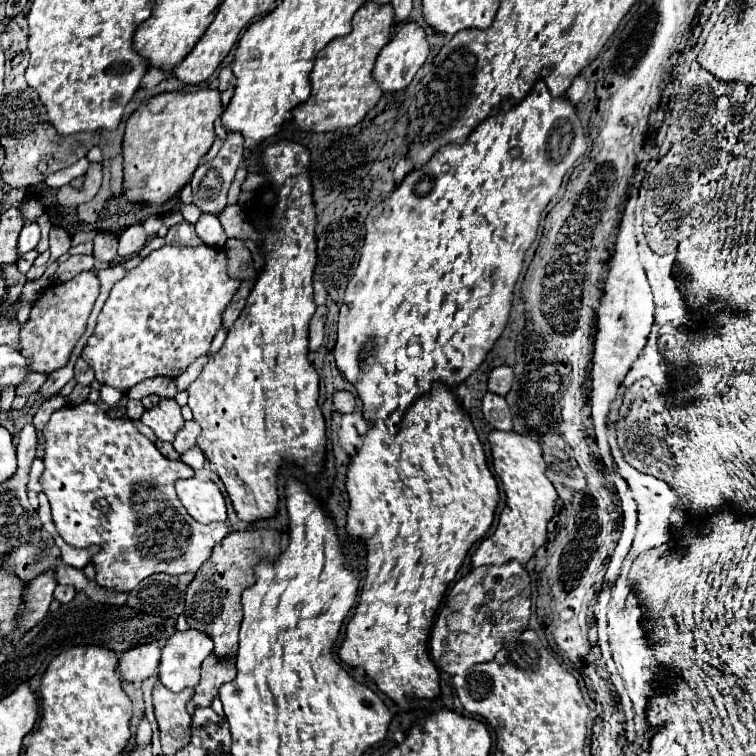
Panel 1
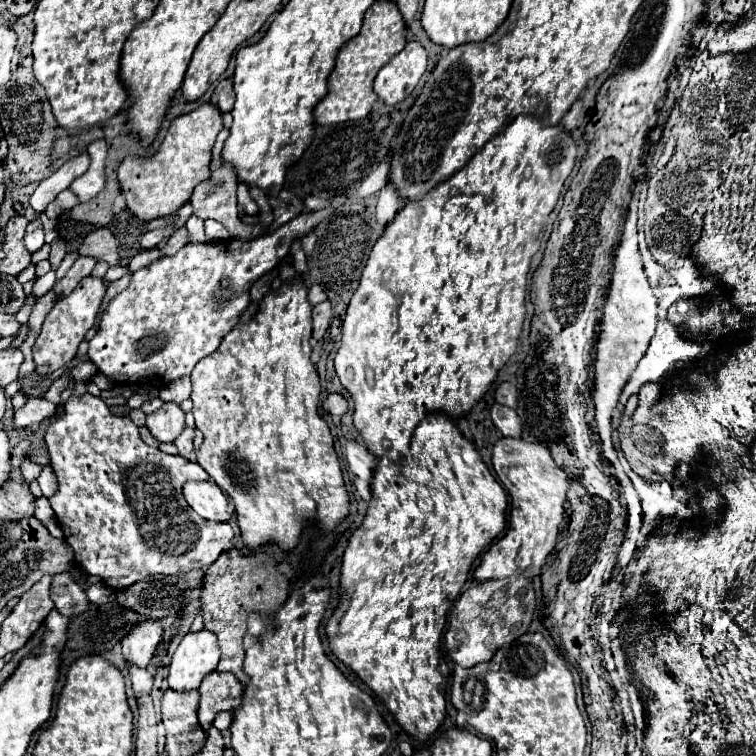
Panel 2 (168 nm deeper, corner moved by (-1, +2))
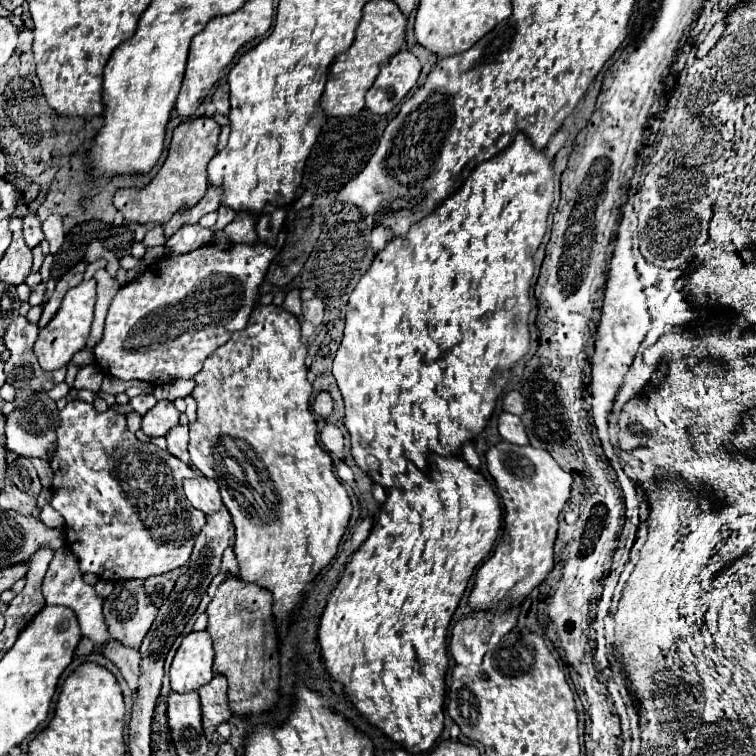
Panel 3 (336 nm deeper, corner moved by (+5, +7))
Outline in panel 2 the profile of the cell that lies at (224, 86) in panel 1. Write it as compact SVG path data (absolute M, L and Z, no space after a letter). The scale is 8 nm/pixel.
M223 79L217 83L215 87L217 93L217 107L221 113L231 111L233 109L233 101L235 101L235 91L233 91L233 81L231 79Z

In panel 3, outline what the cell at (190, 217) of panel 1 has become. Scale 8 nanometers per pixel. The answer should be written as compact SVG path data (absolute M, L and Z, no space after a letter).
M239 212L235 216L235 220L222 232L227 234L233 242L239 242L239 244L255 244L255 242L259 242L257 232L255 232L255 216L249 214L249 212Z

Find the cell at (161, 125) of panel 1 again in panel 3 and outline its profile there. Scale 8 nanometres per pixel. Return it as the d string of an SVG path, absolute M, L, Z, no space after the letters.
M189 118L179 124L173 132L173 140L169 146L169 154L157 176L141 190L129 188L119 190L113 198L115 208L123 214L127 222L137 224L165 224L175 212L181 208L195 206L207 192L207 164L217 154L217 138L219 138L219 124L213 118Z

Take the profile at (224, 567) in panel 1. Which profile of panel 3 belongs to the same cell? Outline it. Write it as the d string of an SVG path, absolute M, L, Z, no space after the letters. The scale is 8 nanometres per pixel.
M235 576L225 578L207 606L207 632L211 634L215 648L213 672L223 674L229 680L227 700L233 716L269 712L279 700L279 654L271 608L273 598L269 590L245 584Z

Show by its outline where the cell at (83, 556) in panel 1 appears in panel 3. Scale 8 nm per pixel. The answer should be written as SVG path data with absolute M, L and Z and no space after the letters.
M49 504L41 510L39 520L41 520L45 526L49 526L49 528L63 528L63 518L61 518L59 512L55 512Z

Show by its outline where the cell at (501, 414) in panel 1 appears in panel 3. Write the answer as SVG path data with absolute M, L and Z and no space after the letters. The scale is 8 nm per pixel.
M503 412L499 416L499 434L511 444L517 444L517 446L527 446L529 444L529 438L525 434L525 426L523 426L521 418L511 416L509 412Z

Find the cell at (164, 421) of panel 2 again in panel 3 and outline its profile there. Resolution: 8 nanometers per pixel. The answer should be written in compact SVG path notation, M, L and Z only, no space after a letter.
M159 400L145 416L141 430L149 436L165 436L173 426L179 424L179 410L169 400Z

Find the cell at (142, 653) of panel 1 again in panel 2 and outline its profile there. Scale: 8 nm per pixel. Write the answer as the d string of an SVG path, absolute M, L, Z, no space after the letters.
M143 621L123 639L123 657L129 665L147 667L155 657L157 645L161 641L161 621Z

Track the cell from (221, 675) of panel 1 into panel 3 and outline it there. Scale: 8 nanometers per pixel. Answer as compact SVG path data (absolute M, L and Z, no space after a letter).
M215 676L209 684L199 688L201 706L203 706L203 728L205 736L211 738L221 722L231 718L231 710L227 704L227 680L225 676Z

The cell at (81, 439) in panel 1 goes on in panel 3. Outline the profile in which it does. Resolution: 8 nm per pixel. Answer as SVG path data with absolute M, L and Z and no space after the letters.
M73 400L61 410L61 426L57 428L57 452L51 458L53 468L53 500L51 506L65 518L67 548L79 558L83 574L95 574L101 580L117 582L127 578L149 578L181 568L193 550L195 536L205 524L205 514L187 504L183 496L183 480L195 478L189 464L181 462L167 450L143 444L127 430L125 414L107 410L97 412L95 406Z

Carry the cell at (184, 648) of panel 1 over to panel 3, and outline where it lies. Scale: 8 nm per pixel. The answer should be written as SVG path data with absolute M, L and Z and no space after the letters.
M189 632L183 638L169 670L171 690L179 694L199 690L213 678L211 666L213 666L211 636L207 636L207 632Z

